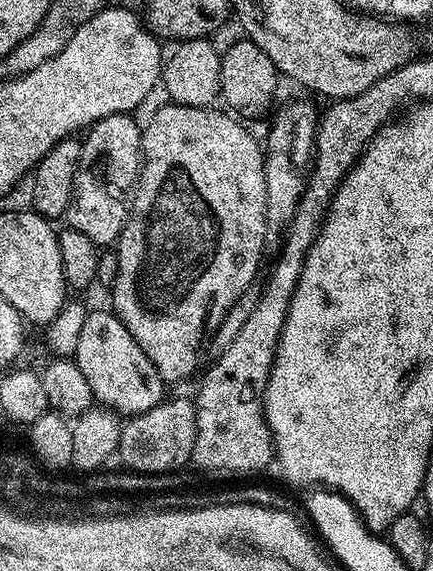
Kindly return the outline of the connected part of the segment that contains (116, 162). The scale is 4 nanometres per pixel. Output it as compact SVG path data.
M128 113L107 115L103 119L94 121L87 136L81 144L81 166L75 179L73 198L69 204L67 214L68 228L83 231L87 239L91 239L99 247L109 247L121 236L125 220L129 217L131 194L137 184L137 177L141 173L141 135L142 126L137 126L136 116Z

